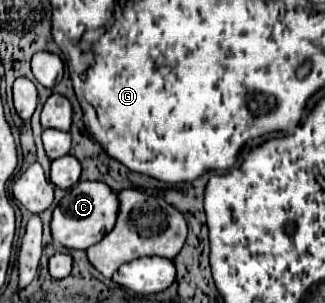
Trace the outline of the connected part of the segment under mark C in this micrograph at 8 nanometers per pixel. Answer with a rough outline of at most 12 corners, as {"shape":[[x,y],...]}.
{"shape":[[76,183],[54,207],[52,237],[88,249],[116,225],[120,199]]}

